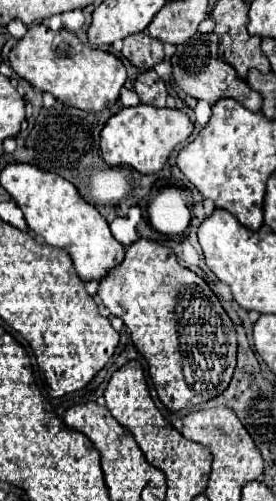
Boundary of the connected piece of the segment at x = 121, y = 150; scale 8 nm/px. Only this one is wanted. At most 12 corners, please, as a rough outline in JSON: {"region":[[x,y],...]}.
{"region":[[122,108],[100,132],[108,166],[162,170],[194,130],[178,108]]}

